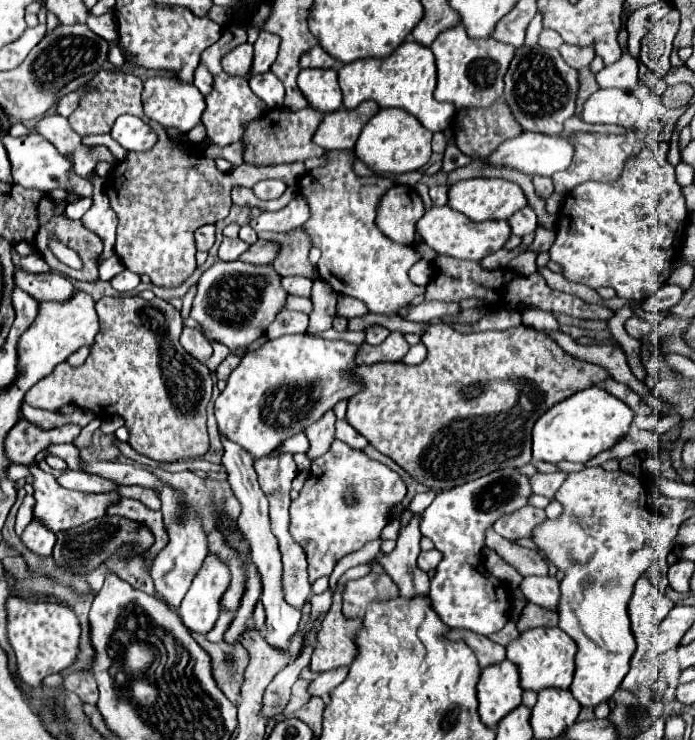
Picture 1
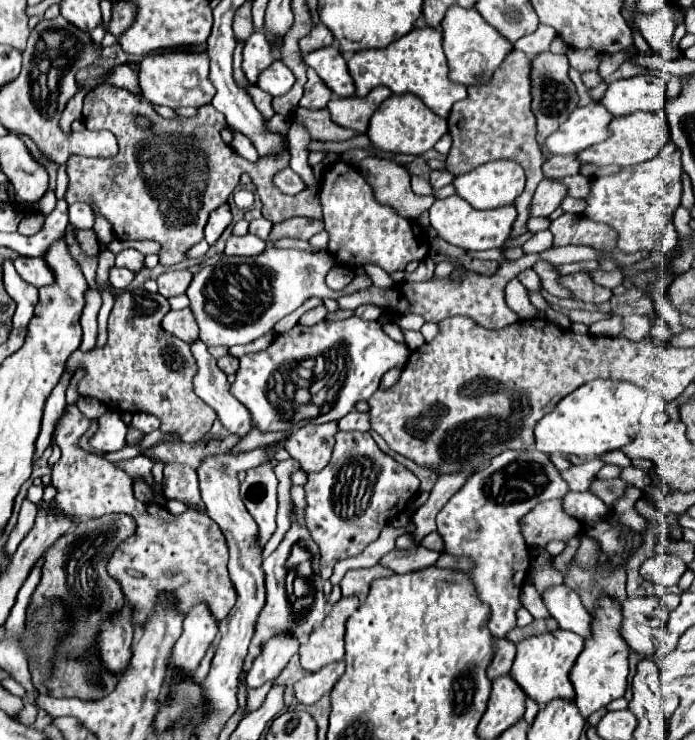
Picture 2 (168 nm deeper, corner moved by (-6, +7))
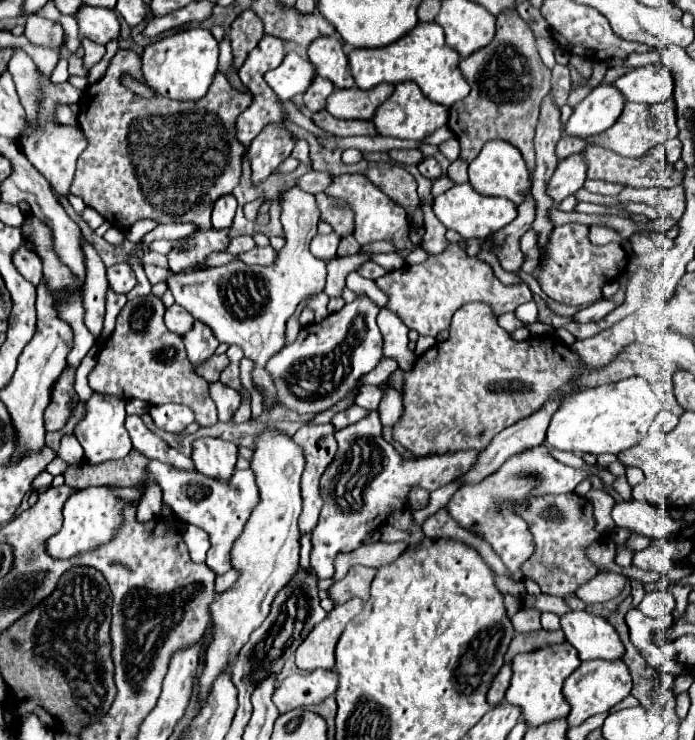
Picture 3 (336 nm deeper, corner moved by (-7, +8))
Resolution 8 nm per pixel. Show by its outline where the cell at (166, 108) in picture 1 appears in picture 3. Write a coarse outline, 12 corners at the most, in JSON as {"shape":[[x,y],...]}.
{"shape":[[202,28],[142,54],[144,82],[172,100],[204,98],[218,40]]}

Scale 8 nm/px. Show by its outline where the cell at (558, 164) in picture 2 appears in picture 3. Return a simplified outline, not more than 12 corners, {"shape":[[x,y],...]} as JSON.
{"shape":[[560,138],[556,146],[558,160],[578,154],[586,148],[586,140]]}

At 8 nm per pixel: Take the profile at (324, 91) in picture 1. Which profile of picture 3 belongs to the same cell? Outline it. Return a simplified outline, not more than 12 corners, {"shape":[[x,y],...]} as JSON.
{"shape":[[316,38],[308,58],[336,88],[354,88],[342,42]]}

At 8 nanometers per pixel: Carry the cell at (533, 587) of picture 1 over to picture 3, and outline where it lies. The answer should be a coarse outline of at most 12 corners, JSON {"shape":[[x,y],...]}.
{"shape":[[572,610],[560,618],[582,660],[622,658],[616,630],[600,616]]}

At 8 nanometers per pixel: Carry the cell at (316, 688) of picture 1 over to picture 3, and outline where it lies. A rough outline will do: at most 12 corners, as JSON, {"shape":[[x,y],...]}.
{"shape":[[338,672],[292,674],[274,690],[280,714],[326,700]]}

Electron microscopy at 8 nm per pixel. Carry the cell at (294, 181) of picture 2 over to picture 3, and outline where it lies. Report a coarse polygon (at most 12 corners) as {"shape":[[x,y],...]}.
{"shape":[[306,172],[296,180],[304,192],[318,194],[330,184],[330,174]]}

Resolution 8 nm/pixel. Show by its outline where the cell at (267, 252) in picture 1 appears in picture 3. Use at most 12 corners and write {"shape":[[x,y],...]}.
{"shape":[[326,194],[316,200],[320,220],[336,234],[348,236],[352,214],[334,206]]}

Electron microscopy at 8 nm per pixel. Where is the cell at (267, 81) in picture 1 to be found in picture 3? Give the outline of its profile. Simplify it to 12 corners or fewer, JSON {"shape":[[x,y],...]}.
{"shape":[[290,50],[266,82],[280,100],[310,86],[316,70]]}

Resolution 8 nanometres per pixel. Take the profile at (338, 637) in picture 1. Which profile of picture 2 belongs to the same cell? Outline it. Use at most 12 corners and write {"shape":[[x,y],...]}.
{"shape":[[343,597],[299,645],[301,667],[313,673],[343,659],[345,621],[359,607]]}

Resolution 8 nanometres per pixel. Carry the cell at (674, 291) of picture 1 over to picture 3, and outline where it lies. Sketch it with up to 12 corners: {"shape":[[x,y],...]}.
{"shape":[[602,298],[574,314],[576,322],[598,322],[616,304]]}

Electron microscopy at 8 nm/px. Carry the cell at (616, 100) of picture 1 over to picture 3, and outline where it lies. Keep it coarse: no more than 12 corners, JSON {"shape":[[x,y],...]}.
{"shape":[[662,64],[634,68],[614,86],[628,102],[666,102],[674,90]]}

